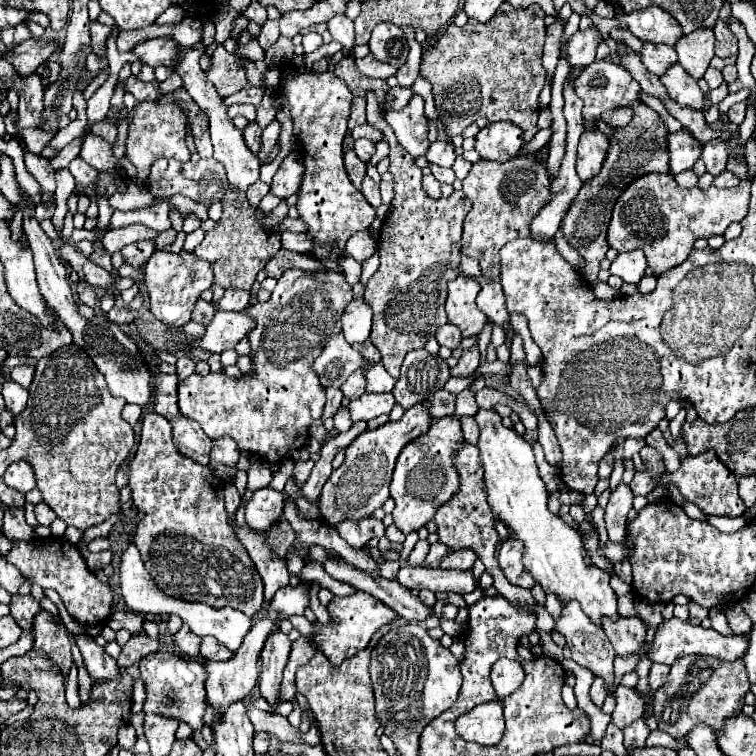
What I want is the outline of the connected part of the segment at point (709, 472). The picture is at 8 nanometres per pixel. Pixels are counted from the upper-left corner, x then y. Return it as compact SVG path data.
M706 451L696 457L686 457L680 463L680 469L676 473L666 473L660 479L660 485L674 483L680 493L694 505L698 505L706 515L720 515L720 517L738 517L746 509L742 507L742 499L738 499L738 479L736 475L730 475L726 471L726 465L720 463L720 459L714 455L714 451Z

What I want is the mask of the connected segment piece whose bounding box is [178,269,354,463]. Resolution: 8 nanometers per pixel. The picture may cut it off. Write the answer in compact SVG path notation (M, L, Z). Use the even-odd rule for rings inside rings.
M288 269L278 279L272 297L266 303L250 305L246 309L248 315L254 315L256 329L248 335L252 345L252 361L256 365L256 373L244 375L242 379L232 379L226 373L208 373L208 375L190 375L178 385L178 407L180 413L196 423L200 423L202 431L210 439L218 439L222 435L232 437L242 451L258 455L264 461L278 463L290 455L292 449L304 447L308 439L308 427L314 419L322 415L326 395L318 381L318 375L312 371L314 359L322 353L326 339L330 335L340 333L342 323L340 317L346 305L354 299L352 287L346 283L346 277L336 271L302 271Z

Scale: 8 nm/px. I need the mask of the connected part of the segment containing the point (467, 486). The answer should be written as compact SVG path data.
M464 441L460 451L456 453L456 463L458 463L458 473L460 473L460 491L446 505L442 505L434 515L434 519L438 523L440 541L446 543L452 551L464 549L464 547L474 549L478 559L482 559L482 563L486 565L486 571L494 577L494 587L498 589L498 593L514 605L526 605L536 615L536 599L532 597L532 593L528 589L520 589L516 585L510 585L508 579L504 579L498 561L494 559L494 549L498 543L498 533L494 529L496 519L494 519L494 515L490 515L490 505L486 503L484 471L482 471L482 463L480 463L480 455L478 455L476 445L470 445Z

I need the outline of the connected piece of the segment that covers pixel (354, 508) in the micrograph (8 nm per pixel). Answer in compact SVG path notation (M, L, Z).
M418 403L410 407L402 419L398 421L388 421L386 425L374 429L374 431L364 431L346 447L346 459L344 463L332 471L330 479L326 481L326 487L322 489L320 495L320 513L322 520L330 525L335 526L342 519L362 519L374 513L374 509L382 507L384 501L390 497L388 485L392 479L392 471L396 465L396 459L400 451L414 441L416 437L424 435L432 425L432 415L428 411L428 403Z

